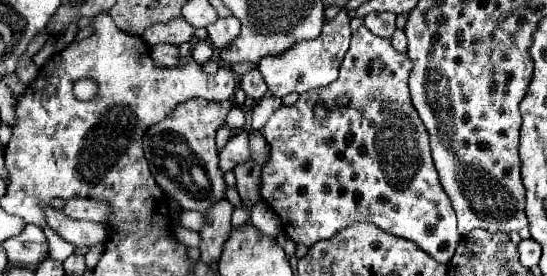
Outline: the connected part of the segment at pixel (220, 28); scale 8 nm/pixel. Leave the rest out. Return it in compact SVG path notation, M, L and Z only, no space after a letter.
M224 17L218 19L214 25L208 27L208 37L214 47L226 47L230 41L234 41L240 33L240 21L236 17Z

